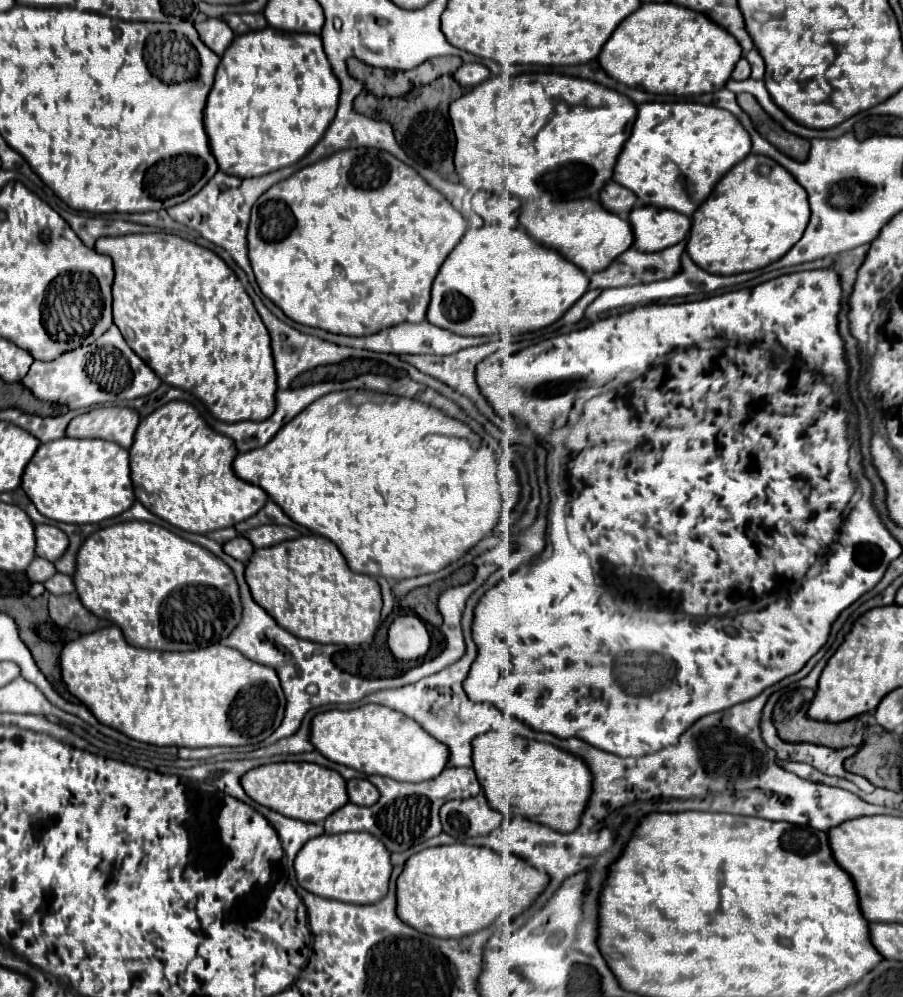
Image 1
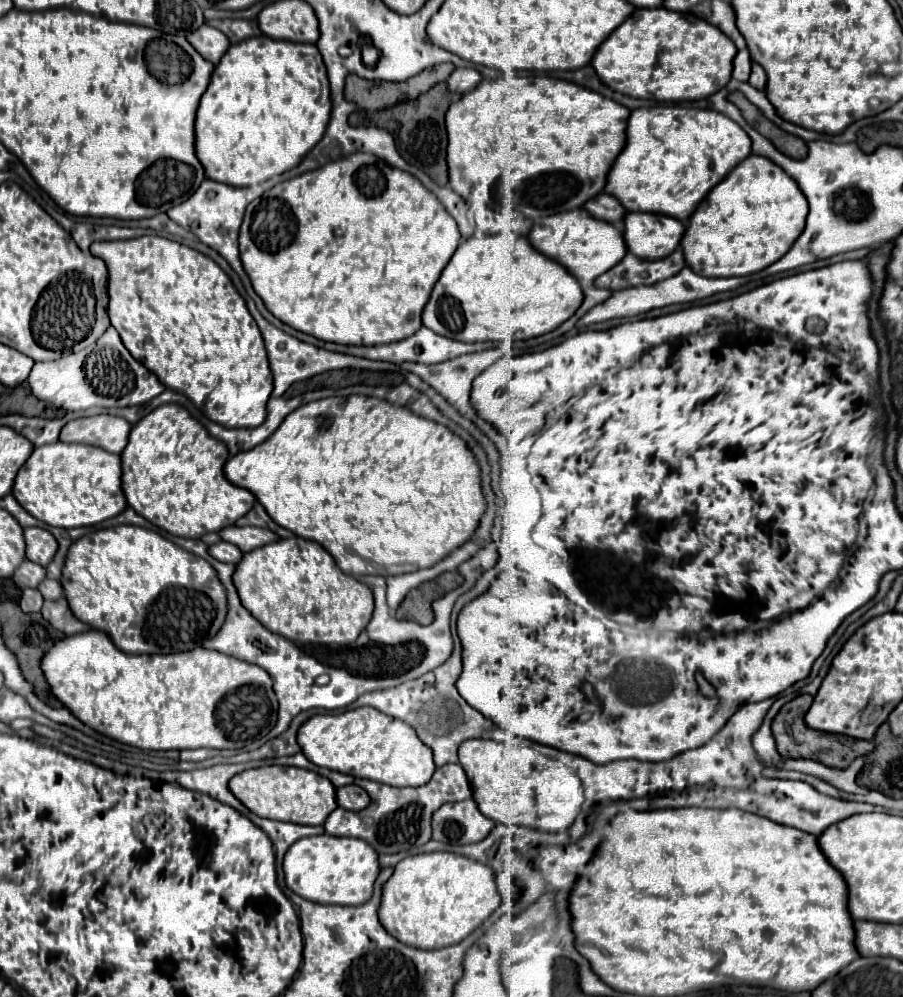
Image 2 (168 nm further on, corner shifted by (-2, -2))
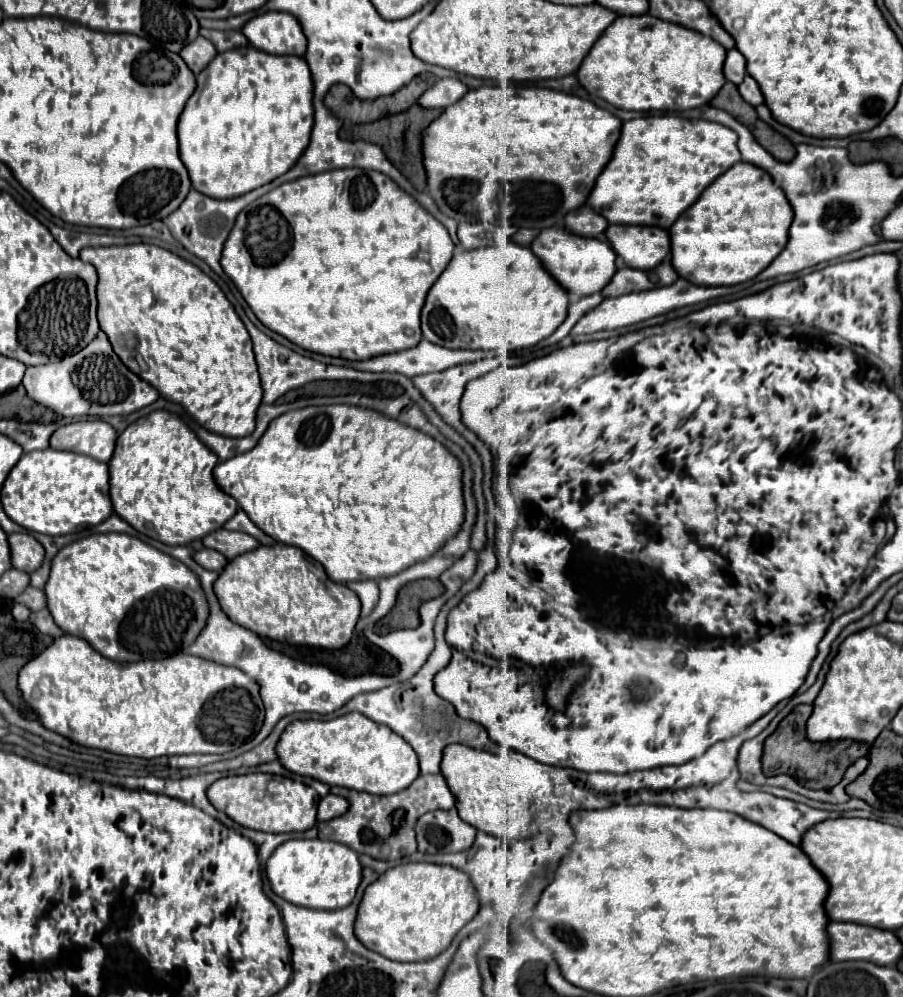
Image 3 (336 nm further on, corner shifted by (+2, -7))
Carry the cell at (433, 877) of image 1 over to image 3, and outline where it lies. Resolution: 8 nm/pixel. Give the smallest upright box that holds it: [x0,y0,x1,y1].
[354,863,478,961]

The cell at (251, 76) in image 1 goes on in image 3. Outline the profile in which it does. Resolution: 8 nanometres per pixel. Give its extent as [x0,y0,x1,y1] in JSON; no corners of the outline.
[178,47,314,199]

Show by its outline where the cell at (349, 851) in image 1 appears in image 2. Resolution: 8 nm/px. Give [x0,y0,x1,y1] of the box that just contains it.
[284,836,380,904]

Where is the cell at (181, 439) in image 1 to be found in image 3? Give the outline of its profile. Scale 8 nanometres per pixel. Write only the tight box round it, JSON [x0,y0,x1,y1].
[108,411,238,545]

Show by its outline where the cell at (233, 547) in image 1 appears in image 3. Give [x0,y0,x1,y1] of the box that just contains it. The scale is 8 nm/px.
[194,549,226,571]

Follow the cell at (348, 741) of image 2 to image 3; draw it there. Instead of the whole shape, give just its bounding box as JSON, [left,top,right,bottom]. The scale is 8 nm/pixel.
[276,713,420,795]

